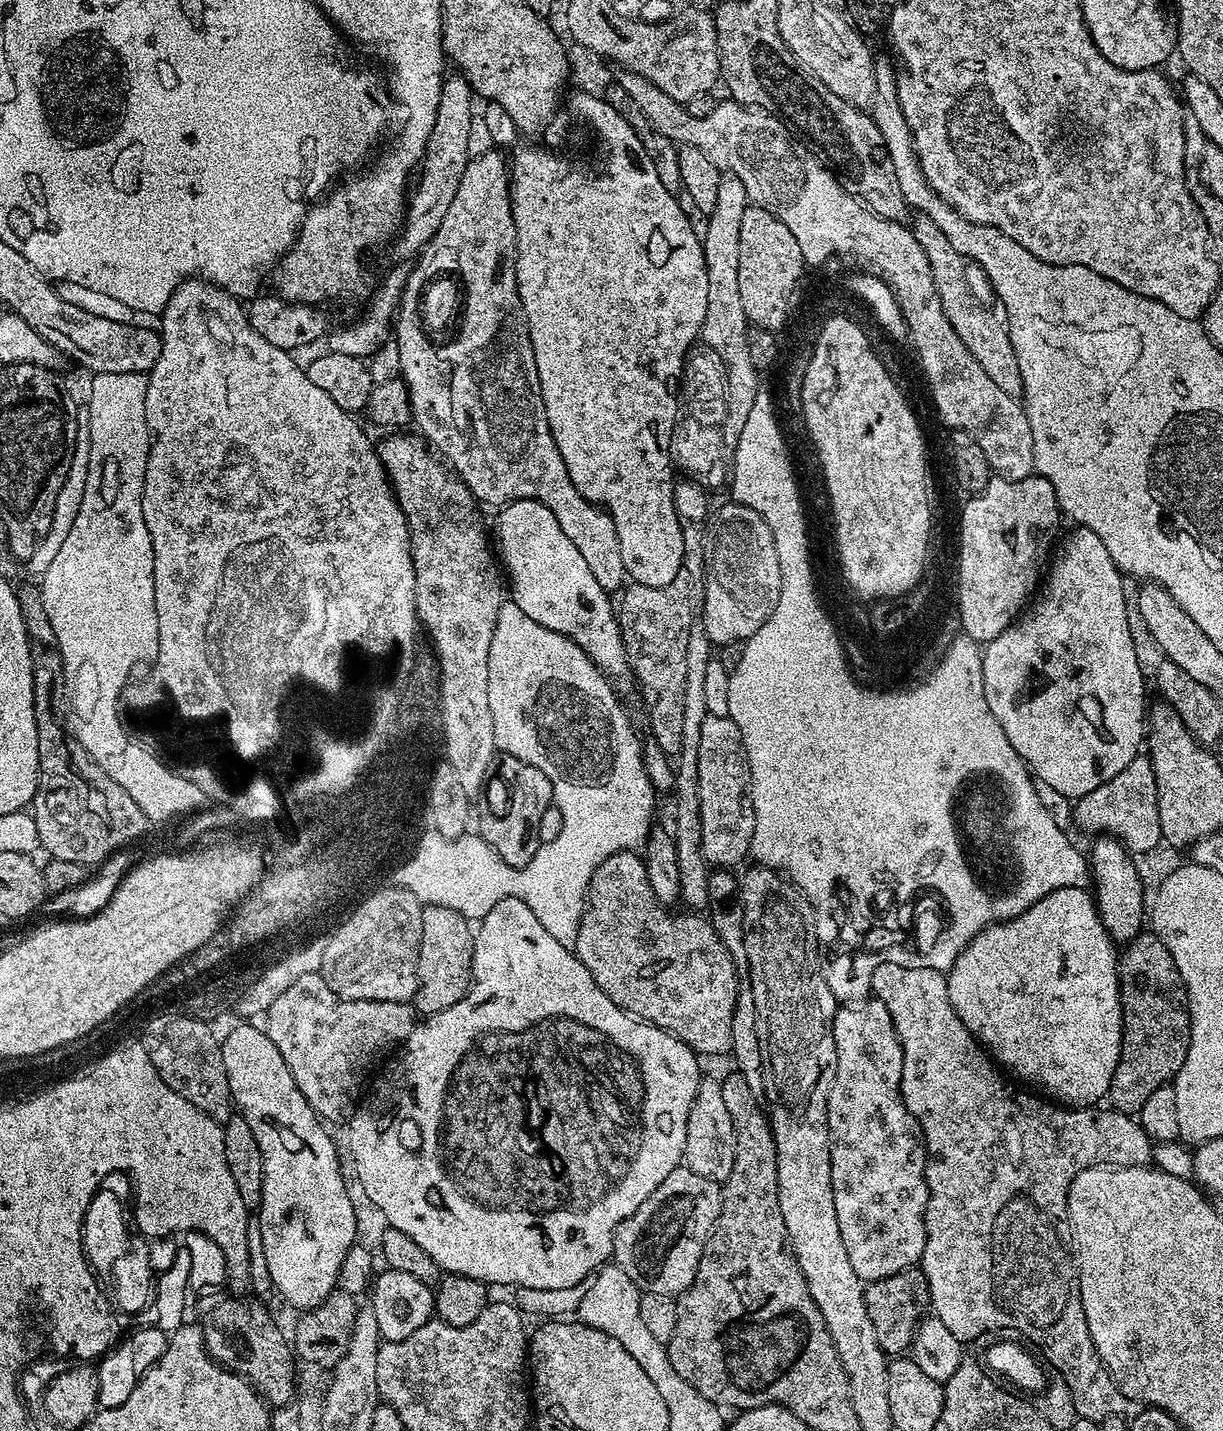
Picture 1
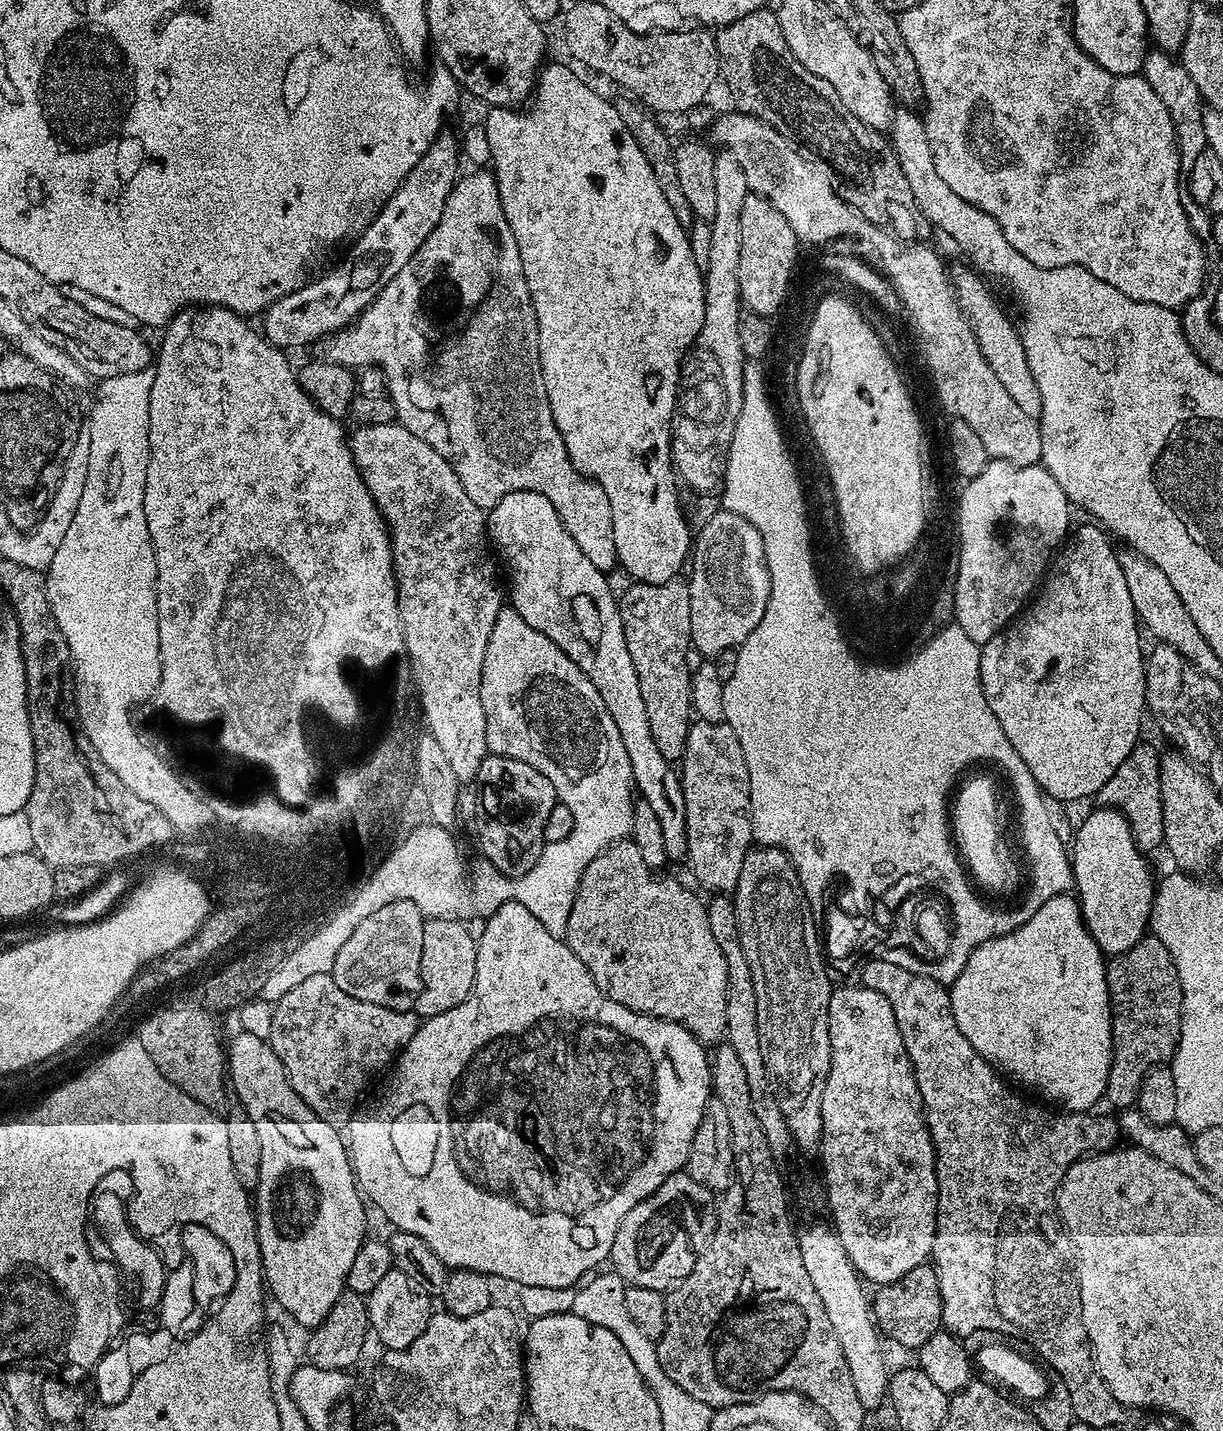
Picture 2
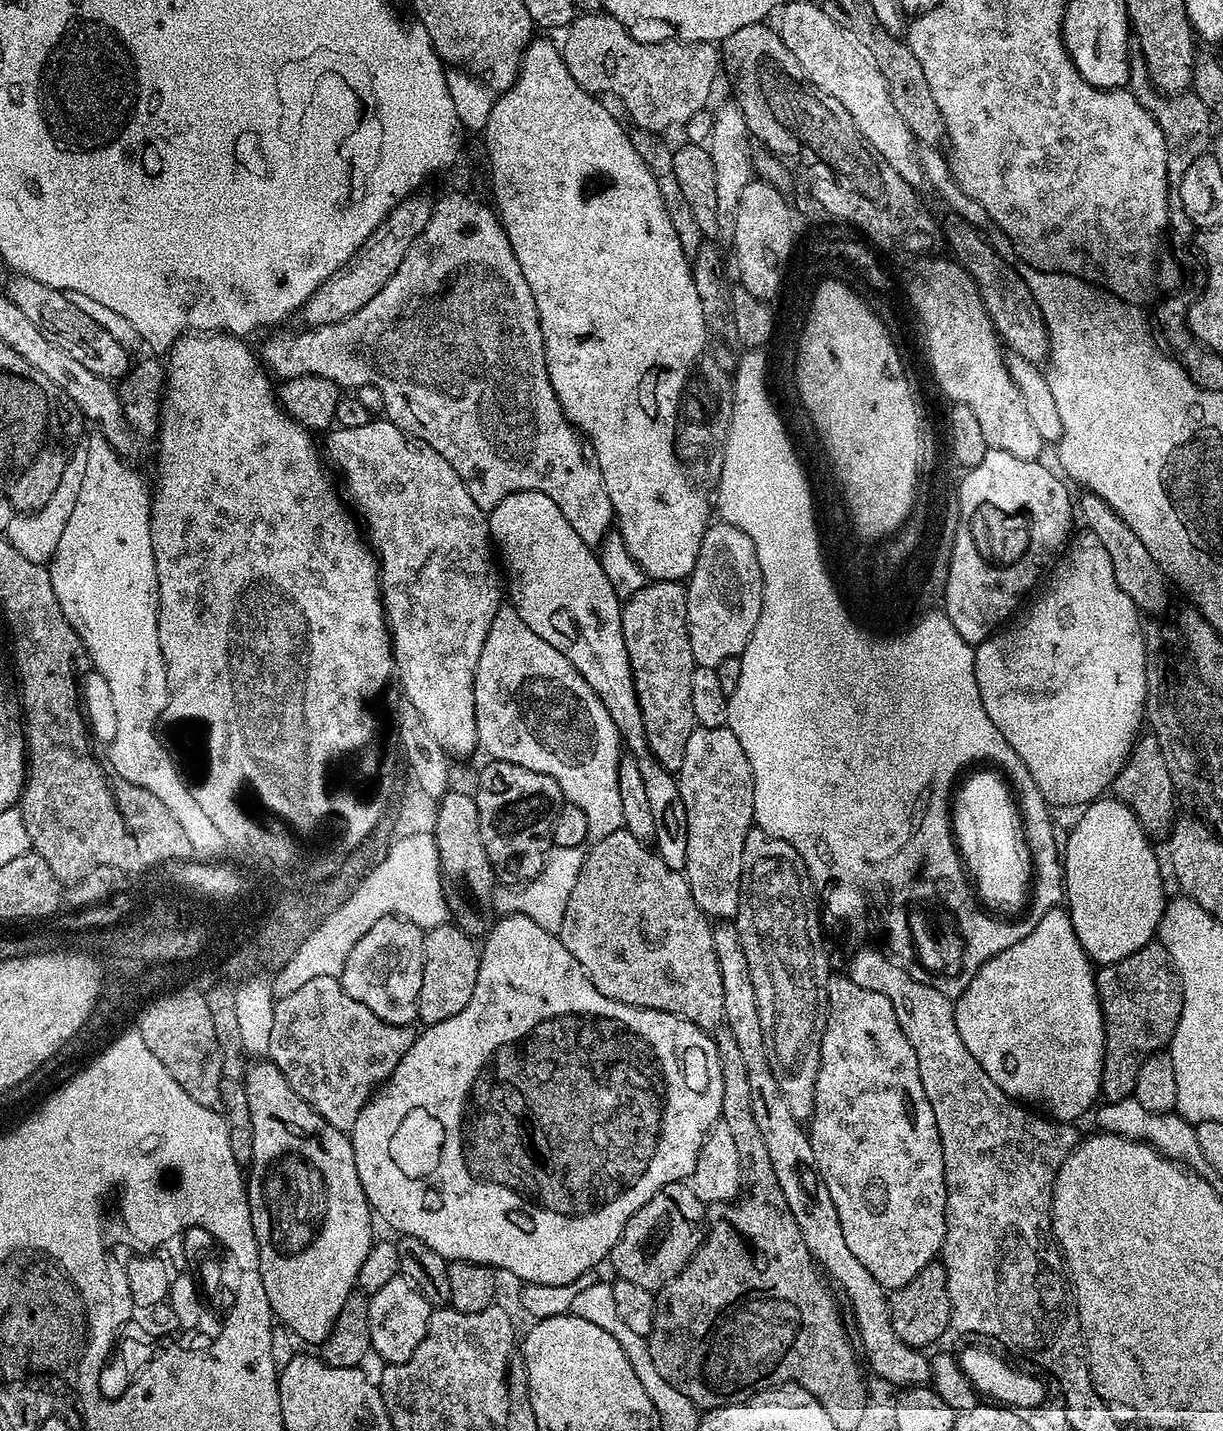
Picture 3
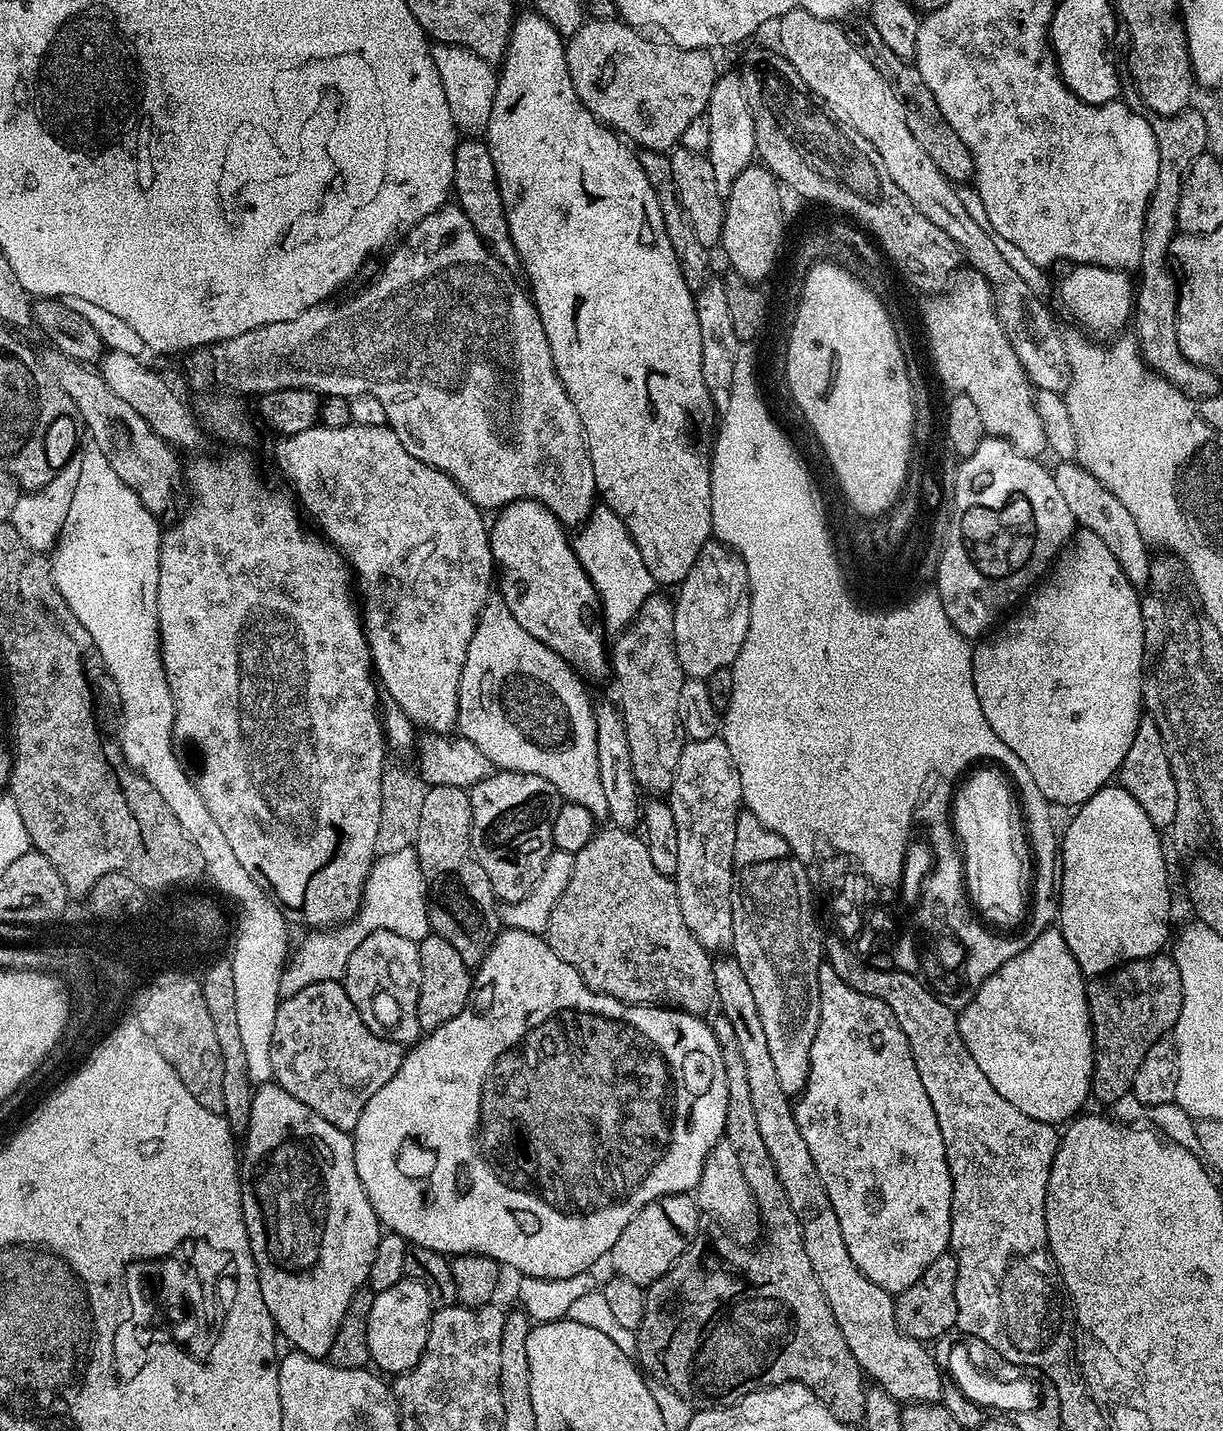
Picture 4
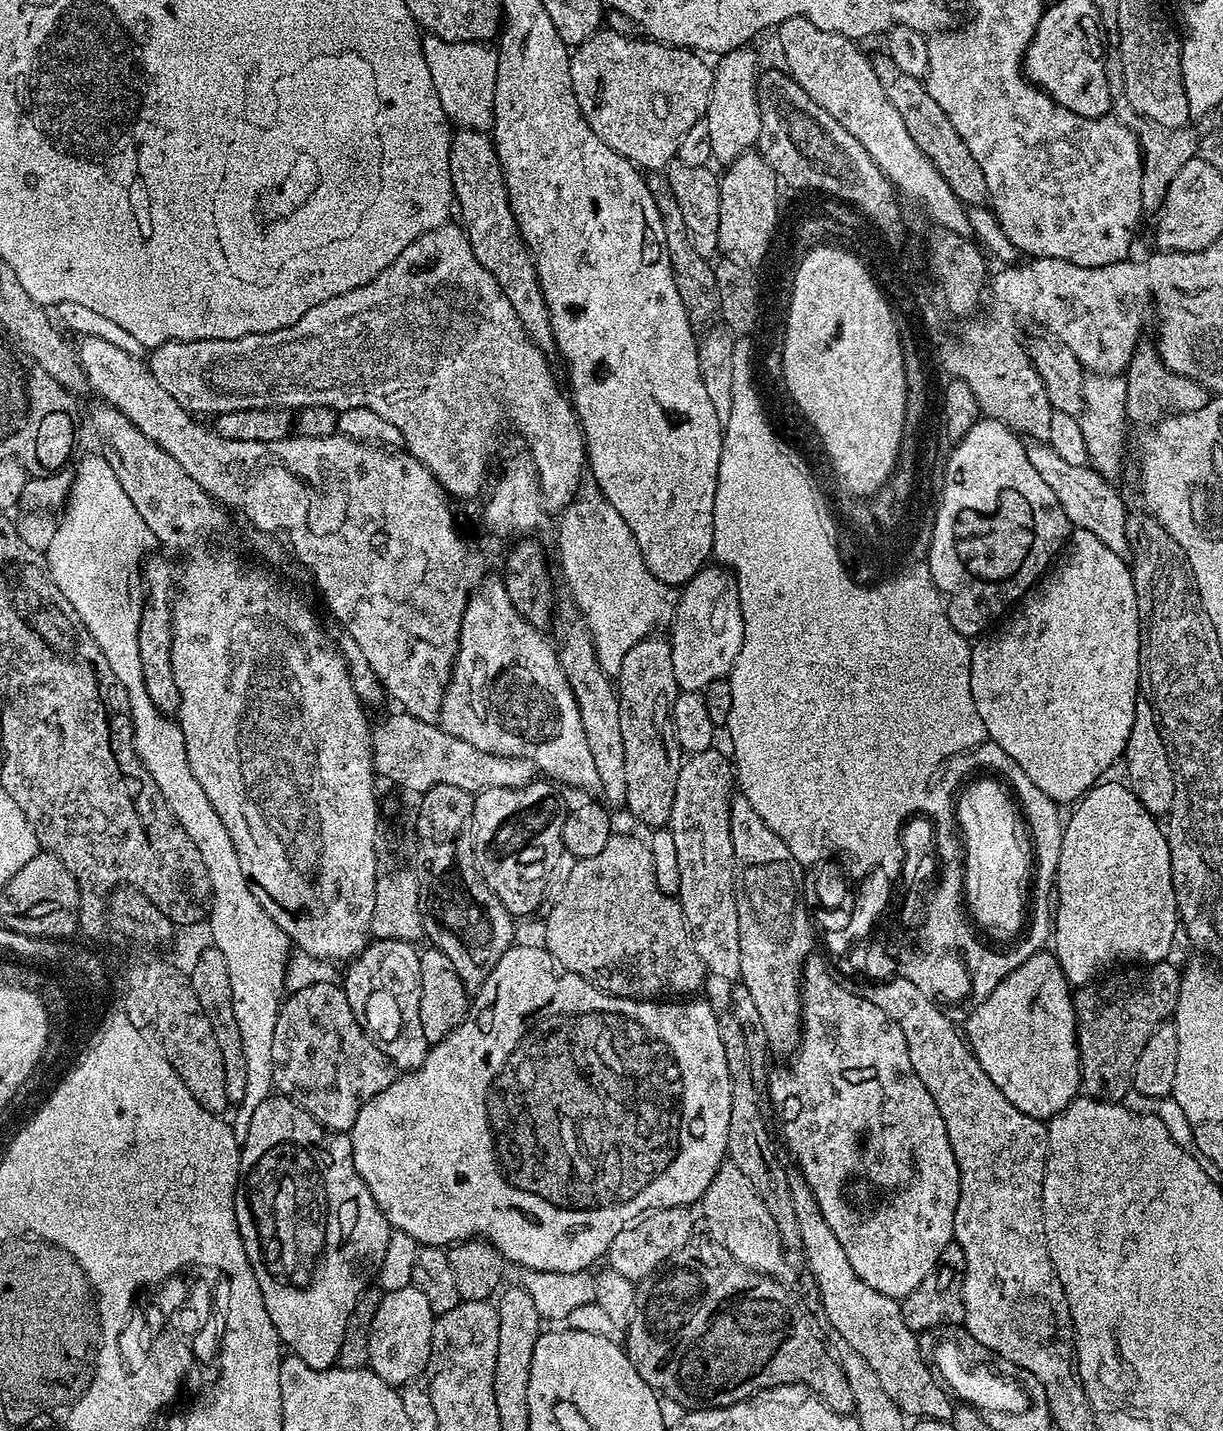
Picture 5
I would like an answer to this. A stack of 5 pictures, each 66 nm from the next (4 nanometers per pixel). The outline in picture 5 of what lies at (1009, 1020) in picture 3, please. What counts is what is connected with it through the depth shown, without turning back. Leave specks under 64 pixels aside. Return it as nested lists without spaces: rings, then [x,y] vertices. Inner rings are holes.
[[[1041,950],[1035,952],[1025,964],[1019,964],[1009,976],[1002,978],[1002,982],[998,982],[990,995],[966,1017],[968,1046],[978,1058],[982,1070],[986,1070],[990,1082],[1006,1094],[1006,1102],[1010,1102],[1010,1106],[1018,1106],[1022,1114],[1030,1114],[1030,1118],[1035,1120],[1051,1120],[1066,1110],[1066,1106],[1070,1106],[1070,1102],[1082,1092],[1073,995],[1073,985],[1069,984],[1055,955],[1051,951]]]

